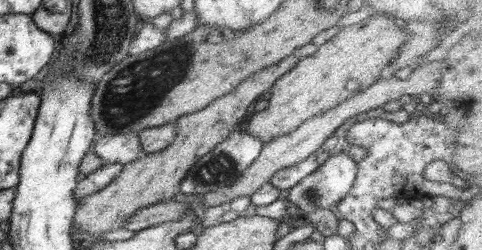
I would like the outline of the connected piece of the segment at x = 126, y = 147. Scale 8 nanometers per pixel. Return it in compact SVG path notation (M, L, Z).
M137 133L102 135L94 141L94 153L108 163L128 164L142 158L145 153Z

